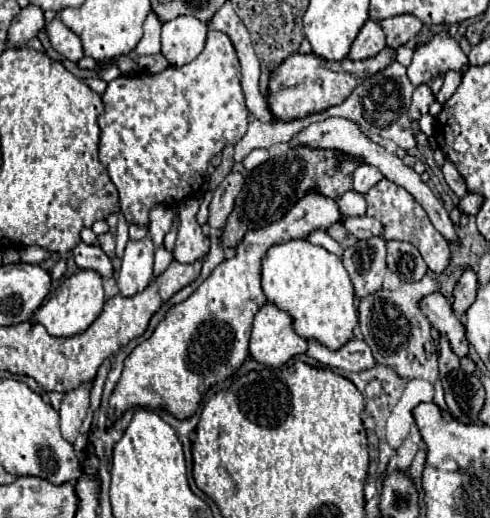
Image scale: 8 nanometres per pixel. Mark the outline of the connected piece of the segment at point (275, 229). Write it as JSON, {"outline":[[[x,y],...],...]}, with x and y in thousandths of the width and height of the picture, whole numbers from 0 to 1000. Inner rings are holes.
{"outline":[[[624,373],[571,427],[506,446],[486,469],[482,492],[453,504],[380,581],[355,589],[306,654],[257,689],[249,728],[224,766],[224,805],[241,813],[265,786],[306,786],[335,790],[359,809],[388,809],[416,759],[478,724],[506,693],[514,620],[543,589],[543,569],[531,554],[531,504],[543,485],[563,469],[624,461],[633,446],[669,442],[694,423],[698,415],[682,384],[657,373]]]}

